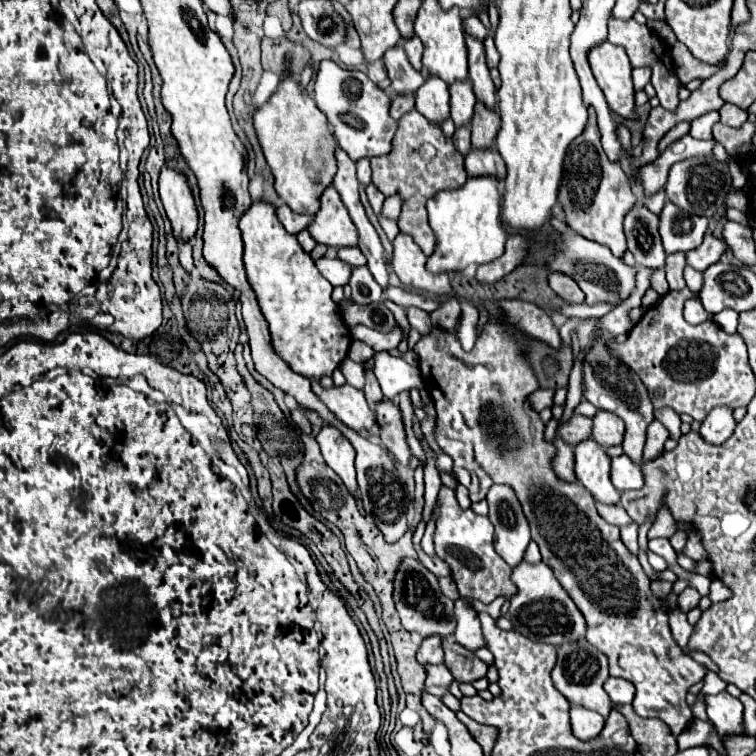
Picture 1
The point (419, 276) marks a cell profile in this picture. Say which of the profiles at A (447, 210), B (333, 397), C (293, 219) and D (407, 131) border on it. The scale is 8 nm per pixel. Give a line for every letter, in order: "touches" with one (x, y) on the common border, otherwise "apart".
A: touches (430, 271)
B: apart
C: apart
D: touches (415, 242)

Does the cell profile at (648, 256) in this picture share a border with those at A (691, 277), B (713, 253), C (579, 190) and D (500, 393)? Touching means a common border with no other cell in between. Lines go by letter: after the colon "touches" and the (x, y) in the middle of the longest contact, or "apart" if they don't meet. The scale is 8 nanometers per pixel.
A: apart
B: apart
C: touches (622, 224)
D: apart

